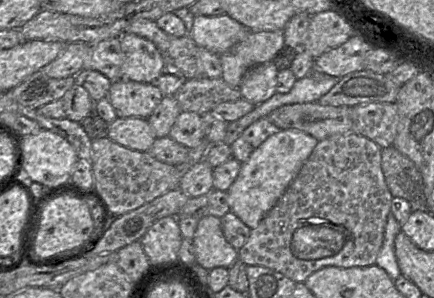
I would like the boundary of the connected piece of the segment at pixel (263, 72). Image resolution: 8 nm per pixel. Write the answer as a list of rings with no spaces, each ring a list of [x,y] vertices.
[[[273,62],[263,63],[250,69],[239,86],[242,98],[254,105],[267,101],[277,93],[278,72],[279,70]]]

